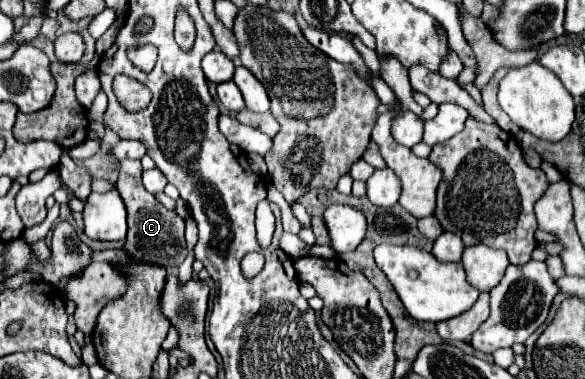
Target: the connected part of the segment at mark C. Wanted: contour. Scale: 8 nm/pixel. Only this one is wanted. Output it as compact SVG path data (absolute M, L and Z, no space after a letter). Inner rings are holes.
M130 159L120 161L118 189L128 211L128 237L124 243L124 249L128 249L128 257L132 257L132 261L148 261L150 265L164 265L166 269L182 265L182 261L188 255L184 239L184 219L178 213L168 211L154 195L150 195L144 189L140 161L130 161Z

